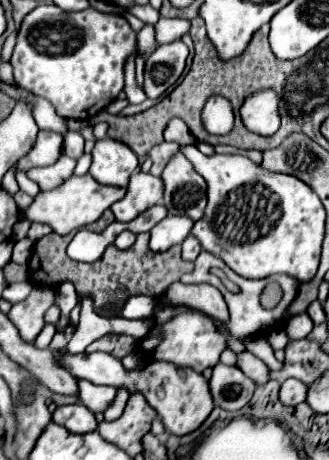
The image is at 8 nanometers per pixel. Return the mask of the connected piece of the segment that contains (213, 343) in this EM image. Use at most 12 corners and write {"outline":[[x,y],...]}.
{"outline":[[198,311],[152,333],[152,357],[204,371],[220,361],[226,337]]}

